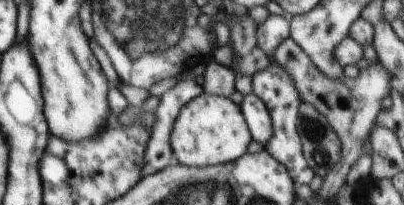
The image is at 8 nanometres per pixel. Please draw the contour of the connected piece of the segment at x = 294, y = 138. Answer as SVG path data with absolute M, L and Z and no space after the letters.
M271 62L266 69L256 72L252 76L252 81L254 88L253 93L266 104L273 121L273 128L275 129L273 136L265 145L264 149L268 150L268 153L270 153L276 161L286 166L290 177L293 179L295 188L309 185L315 173L304 157L303 145L301 144L297 130L297 119L302 99L292 81L291 75L284 68L276 65L276 62Z

